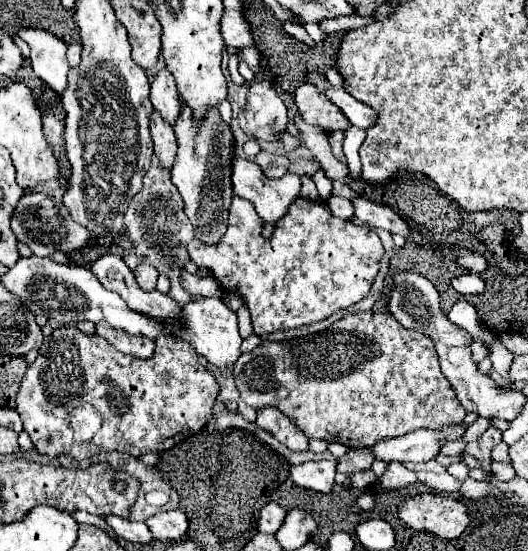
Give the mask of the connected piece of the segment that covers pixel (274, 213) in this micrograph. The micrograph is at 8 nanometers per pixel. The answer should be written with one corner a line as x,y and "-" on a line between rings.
234,162
232,166
232,184
234,184
234,194
236,196
242,196
246,200
250,200
254,204
254,208
258,210
258,216
264,220
264,236
268,238
268,234
272,232
274,224
286,214
288,206
300,198
300,178
294,176
294,174
286,174
278,180
270,180
262,174
260,166
254,164
254,162

